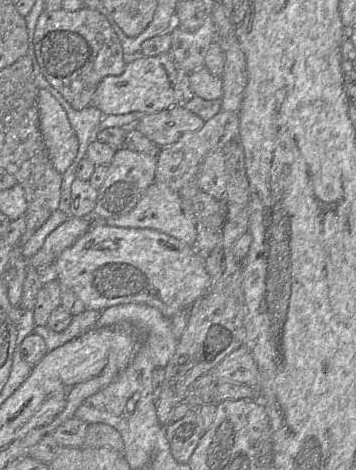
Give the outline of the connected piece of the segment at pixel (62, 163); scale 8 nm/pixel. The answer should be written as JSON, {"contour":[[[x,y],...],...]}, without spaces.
{"contour":[[[39,89],[38,109],[40,130],[49,159],[63,175],[78,152],[78,139],[66,111],[46,89]]]}

